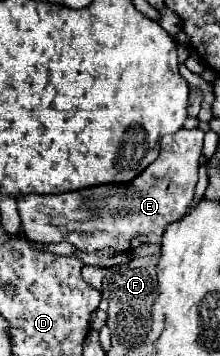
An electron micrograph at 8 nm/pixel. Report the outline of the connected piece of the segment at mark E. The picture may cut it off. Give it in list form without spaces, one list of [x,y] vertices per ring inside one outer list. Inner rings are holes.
[[[180,129],[174,135],[160,139],[158,159],[142,171],[130,185],[98,185],[62,195],[22,195],[18,211],[22,231],[30,241],[60,243],[66,241],[84,253],[112,247],[122,253],[130,245],[136,249],[142,243],[160,243],[166,225],[182,219],[198,183],[198,159],[202,153],[204,131]]]

